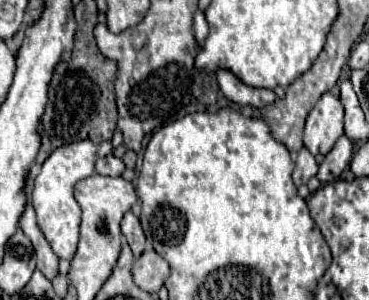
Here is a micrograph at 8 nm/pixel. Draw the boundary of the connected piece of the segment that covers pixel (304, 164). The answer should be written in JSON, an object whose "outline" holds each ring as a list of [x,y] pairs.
{"outline":[[[301,148],[299,156],[297,156],[295,170],[293,170],[293,182],[295,182],[295,186],[307,184],[307,180],[311,176],[315,176],[315,174],[317,174],[317,162],[315,162],[313,154],[307,148]]]}

